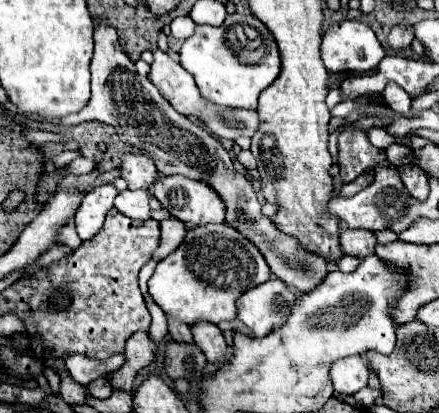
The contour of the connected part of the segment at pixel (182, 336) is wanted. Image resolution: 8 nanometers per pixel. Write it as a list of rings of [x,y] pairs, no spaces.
[[[168,322],[170,326],[170,336],[172,340],[176,340],[178,344],[194,344],[194,338],[192,338],[192,332],[186,324],[176,324],[176,322]]]

